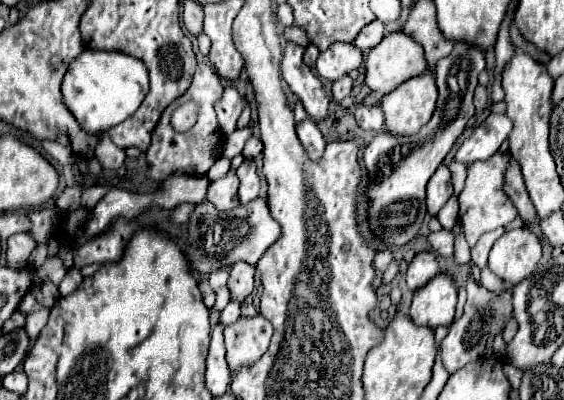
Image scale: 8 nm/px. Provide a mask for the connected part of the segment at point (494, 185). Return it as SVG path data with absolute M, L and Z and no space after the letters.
M495 154L493 158L489 158L489 162L473 162L473 166L467 168L465 188L459 194L459 220L469 246L475 246L481 234L505 226L517 216L513 202L509 202L509 196L503 190L507 168L509 168L507 154Z

